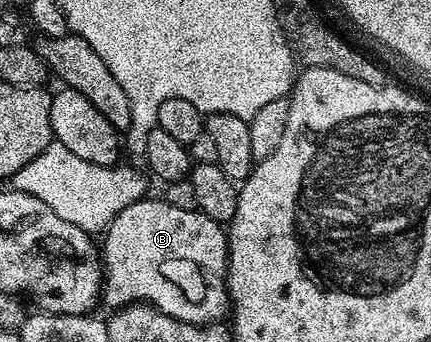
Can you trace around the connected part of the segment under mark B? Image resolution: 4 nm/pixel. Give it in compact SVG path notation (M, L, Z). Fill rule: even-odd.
M145 199L130 203L103 230L102 301L115 311L125 305L143 303L191 325L214 325L223 322L230 313L228 300L228 235L221 222L210 219L199 209L182 211L170 207L163 199Z

